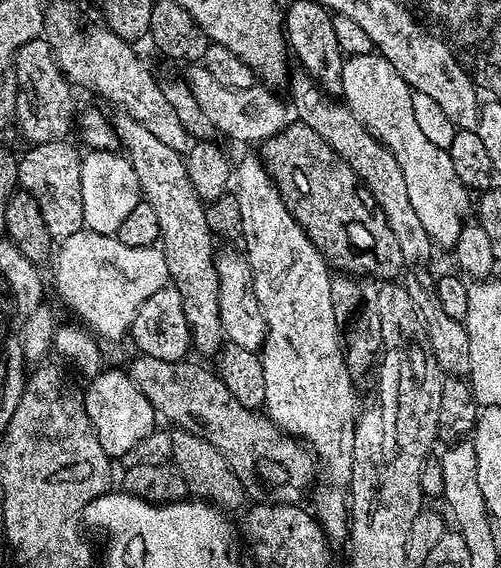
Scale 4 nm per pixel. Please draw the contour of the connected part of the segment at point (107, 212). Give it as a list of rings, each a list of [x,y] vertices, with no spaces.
[[[87,150],[81,163],[81,201],[84,206],[84,225],[101,235],[114,235],[121,222],[141,203],[139,177],[125,154],[108,150]]]

